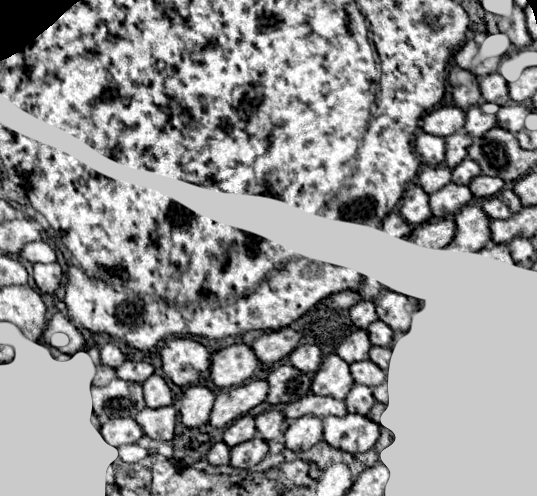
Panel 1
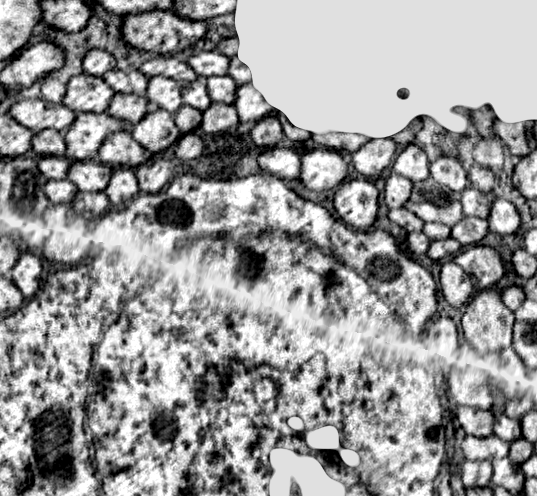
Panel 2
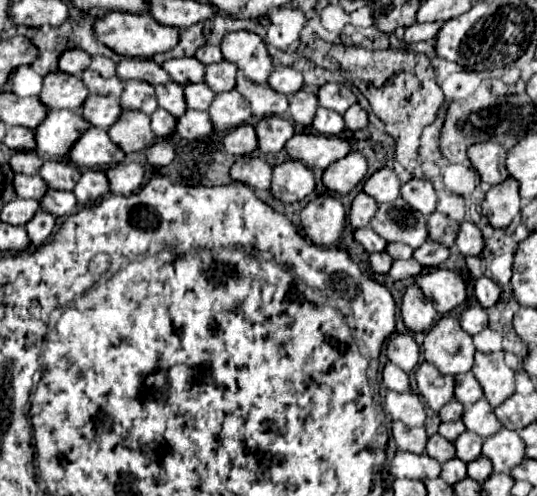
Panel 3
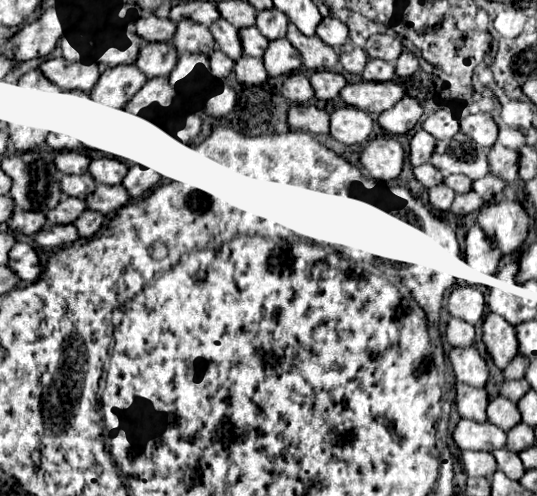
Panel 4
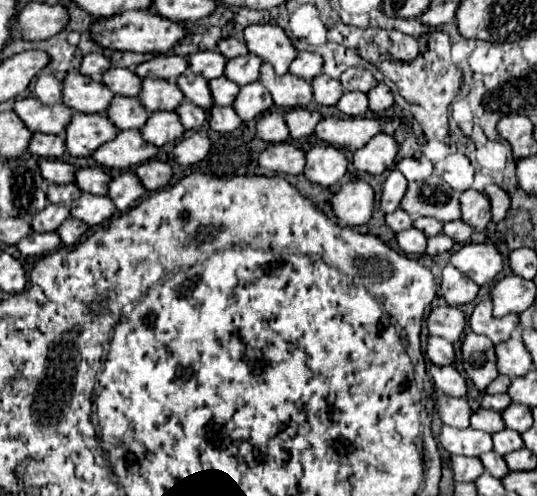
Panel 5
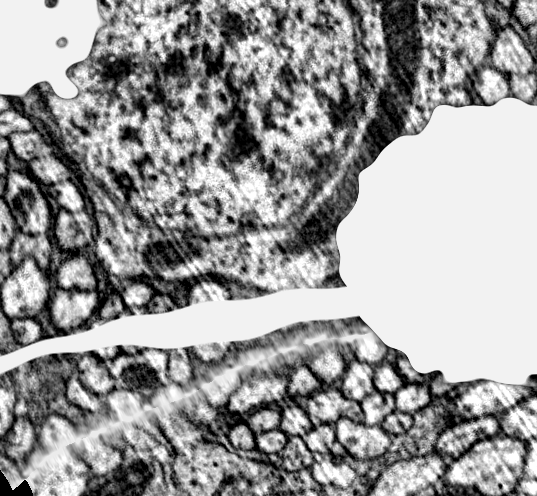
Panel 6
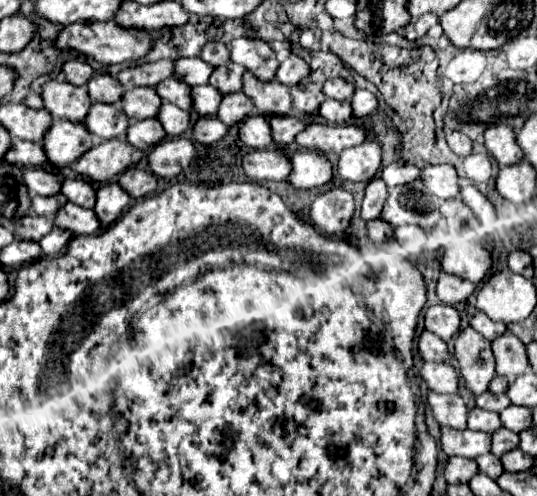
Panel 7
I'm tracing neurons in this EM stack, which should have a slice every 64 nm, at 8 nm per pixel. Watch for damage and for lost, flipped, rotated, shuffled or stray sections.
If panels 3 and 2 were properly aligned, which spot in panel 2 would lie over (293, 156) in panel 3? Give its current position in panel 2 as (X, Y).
(318, 143)

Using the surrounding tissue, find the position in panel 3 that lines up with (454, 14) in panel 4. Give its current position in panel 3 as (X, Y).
(402, 71)

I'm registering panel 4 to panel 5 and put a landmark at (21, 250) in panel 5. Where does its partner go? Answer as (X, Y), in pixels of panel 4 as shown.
(33, 242)

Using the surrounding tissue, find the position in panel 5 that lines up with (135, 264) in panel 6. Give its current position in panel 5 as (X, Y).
(398, 269)

